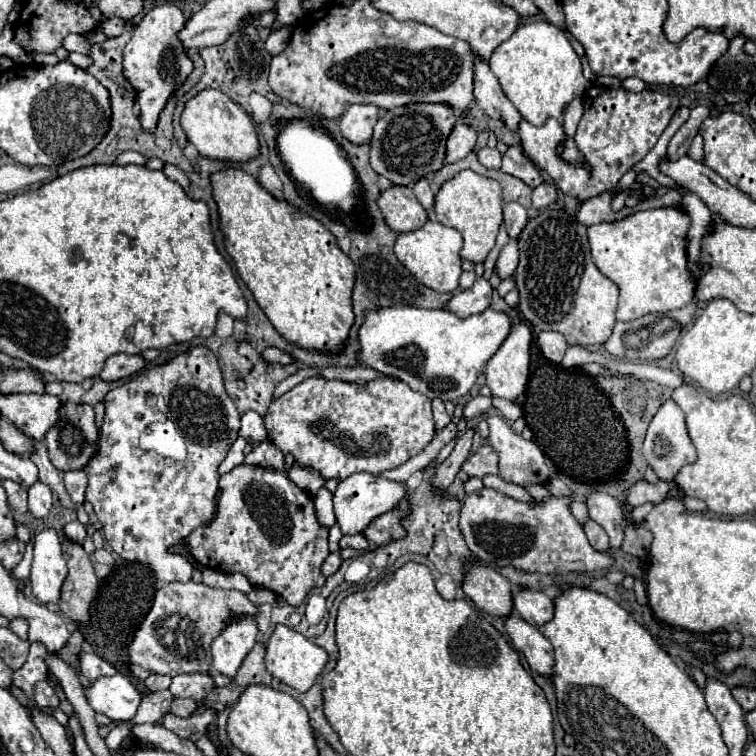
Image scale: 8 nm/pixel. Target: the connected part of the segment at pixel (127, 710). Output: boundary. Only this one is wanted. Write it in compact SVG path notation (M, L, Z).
M120 673L90 681L84 695L96 713L104 713L114 721L132 719L142 699L136 687Z

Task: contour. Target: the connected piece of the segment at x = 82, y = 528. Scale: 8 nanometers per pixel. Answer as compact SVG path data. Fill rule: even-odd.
M72 521L64 527L64 535L68 535L72 541L82 545L84 539L86 539L86 525L82 525L80 521Z

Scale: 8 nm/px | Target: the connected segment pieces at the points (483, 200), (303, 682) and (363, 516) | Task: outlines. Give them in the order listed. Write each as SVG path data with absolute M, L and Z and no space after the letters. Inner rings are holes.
M460 171L446 183L442 183L440 191L434 197L434 217L438 223L446 227L454 227L464 237L464 247L460 251L462 259L482 263L488 251L494 247L498 227L502 223L502 187L494 179L482 177L474 171Z
M276 625L274 633L270 635L270 641L266 645L266 669L278 681L304 693L312 687L312 683L322 673L326 663L328 663L328 653L322 647L318 647L314 641L306 639L302 633L298 633L296 629L292 629L288 625Z
M354 473L346 479L342 479L334 491L334 513L336 513L336 523L340 525L340 531L344 535L356 535L362 533L372 519L378 515L394 509L402 497L406 495L404 483L388 481L384 477L376 477L370 473Z

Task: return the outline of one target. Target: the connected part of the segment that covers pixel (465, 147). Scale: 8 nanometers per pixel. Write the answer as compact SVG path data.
M456 123L452 133L448 135L448 141L446 141L444 161L454 163L454 161L464 159L474 149L474 145L476 145L476 131L462 123Z

